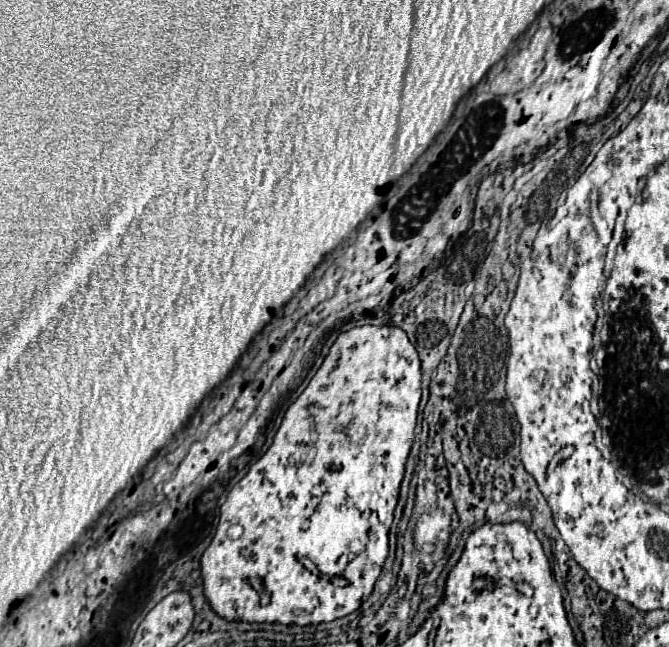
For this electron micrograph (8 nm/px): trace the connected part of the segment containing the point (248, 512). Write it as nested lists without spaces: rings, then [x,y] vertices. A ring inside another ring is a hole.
[[[363,325],[363,327],[353,327],[347,333],[341,333],[337,341],[333,343],[329,355],[325,357],[321,369],[315,373],[311,379],[309,387],[299,395],[299,399],[287,409],[283,423],[275,435],[273,445],[269,451],[249,469],[249,473],[229,491],[227,501],[221,507],[221,519],[217,525],[217,533],[205,553],[201,555],[201,573],[205,579],[205,599],[209,601],[211,609],[227,619],[227,621],[245,621],[245,623],[281,623],[281,625],[319,625],[319,623],[329,623],[333,619],[341,619],[353,611],[360,608],[365,597],[371,595],[377,577],[379,577],[383,563],[387,559],[387,533],[393,521],[393,511],[397,505],[399,497],[399,485],[403,479],[405,471],[405,461],[415,437],[415,421],[417,421],[417,407],[421,401],[421,365],[419,365],[419,355],[415,347],[409,343],[407,335],[403,329],[395,325],[385,325],[385,327],[375,327],[375,325]],[[215,543],[225,543],[225,545],[235,545],[243,547],[241,559],[227,559],[227,555],[219,555],[215,551]],[[257,577],[269,591],[269,605],[261,607],[259,605],[259,595],[257,591],[249,585],[247,579]]]

